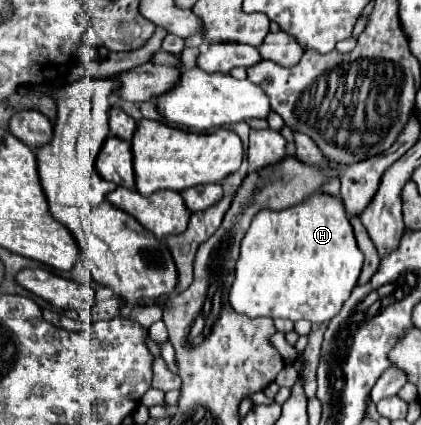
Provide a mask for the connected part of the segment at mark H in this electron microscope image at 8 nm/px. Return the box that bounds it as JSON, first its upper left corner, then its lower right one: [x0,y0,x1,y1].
[229,192,363,322]

